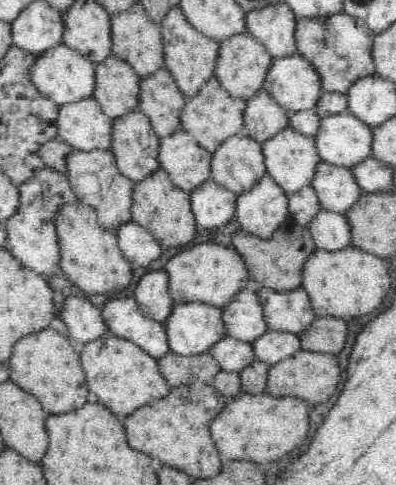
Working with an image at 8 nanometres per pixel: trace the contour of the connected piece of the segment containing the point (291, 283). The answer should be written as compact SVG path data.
M286 218L268 239L239 229L230 236L230 245L242 258L250 279L258 286L276 291L296 290L302 286L302 264L308 254L316 248L306 225L299 225L294 218Z

